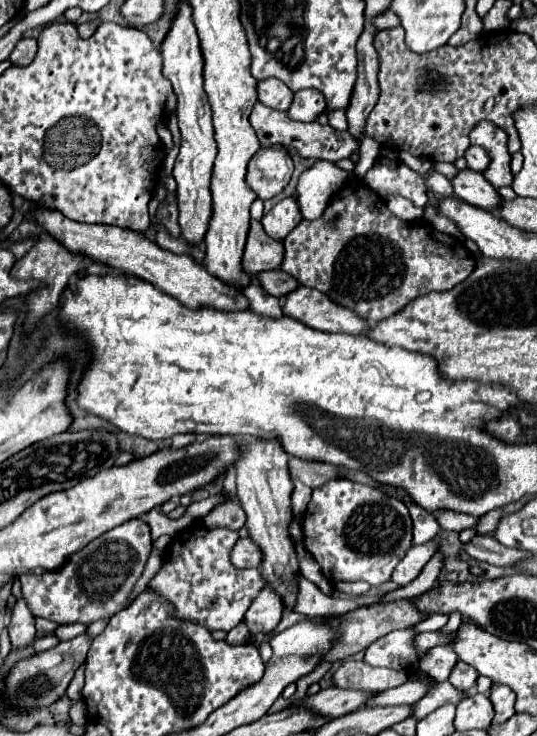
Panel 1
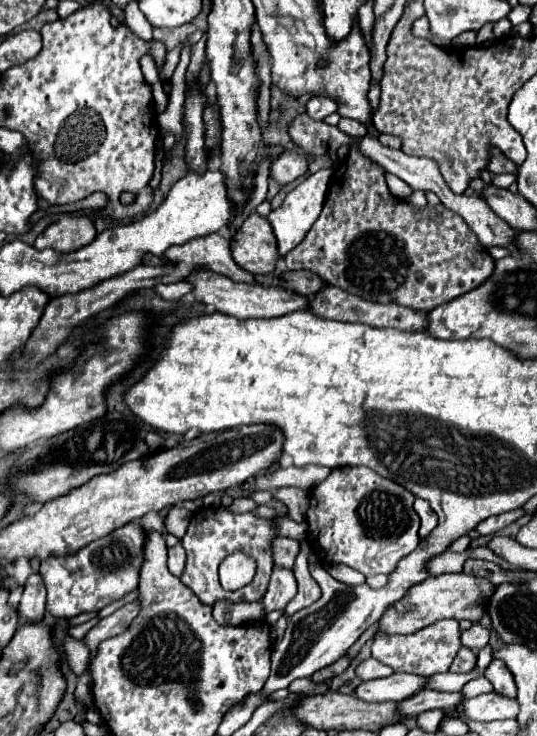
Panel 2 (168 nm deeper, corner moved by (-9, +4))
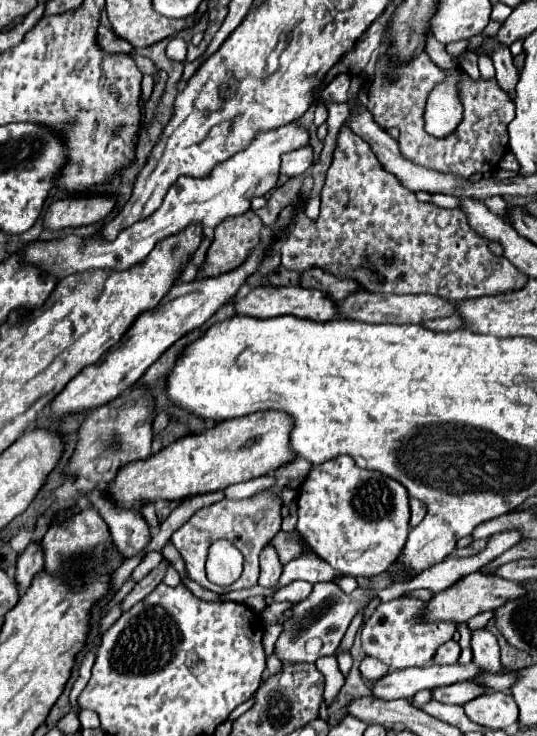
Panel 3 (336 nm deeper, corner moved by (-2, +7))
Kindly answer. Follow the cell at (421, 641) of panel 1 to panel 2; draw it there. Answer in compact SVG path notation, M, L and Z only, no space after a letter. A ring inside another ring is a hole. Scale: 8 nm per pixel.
M472 625L468 631L461 630L461 643L464 647L470 647L472 651L478 651L480 647L488 645L490 639L490 629L482 627L482 625Z

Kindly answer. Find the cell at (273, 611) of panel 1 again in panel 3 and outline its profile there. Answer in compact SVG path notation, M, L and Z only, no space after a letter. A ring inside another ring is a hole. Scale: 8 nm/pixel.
M269 544L263 554L261 554L261 576L259 576L259 586L263 588L273 588L279 584L283 572L283 564L277 558L277 552L273 550L273 546Z

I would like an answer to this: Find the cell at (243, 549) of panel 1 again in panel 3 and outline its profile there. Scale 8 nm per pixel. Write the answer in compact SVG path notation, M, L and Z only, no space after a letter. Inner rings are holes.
M279 532L273 540L271 540L273 548L279 554L281 564L287 564L289 560L297 558L301 554L301 550L307 546L303 540L299 540L295 534L287 534L287 532Z

